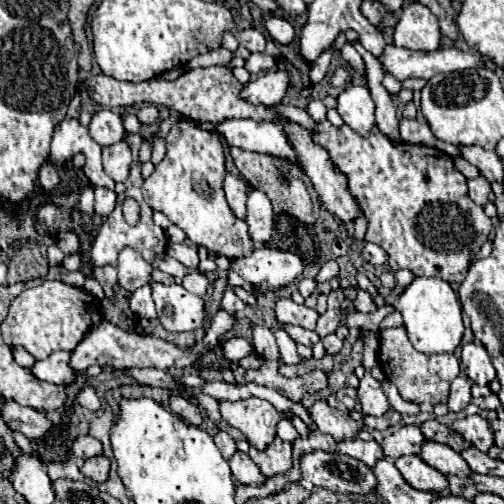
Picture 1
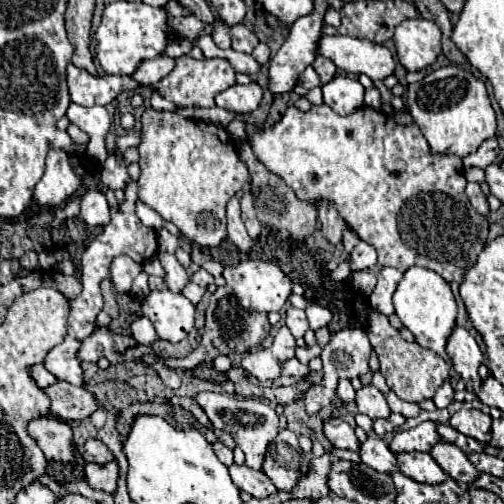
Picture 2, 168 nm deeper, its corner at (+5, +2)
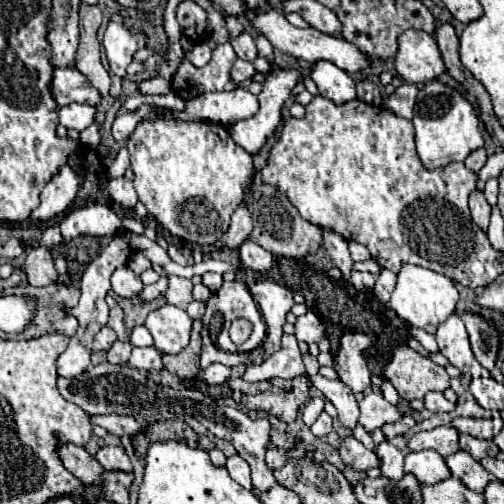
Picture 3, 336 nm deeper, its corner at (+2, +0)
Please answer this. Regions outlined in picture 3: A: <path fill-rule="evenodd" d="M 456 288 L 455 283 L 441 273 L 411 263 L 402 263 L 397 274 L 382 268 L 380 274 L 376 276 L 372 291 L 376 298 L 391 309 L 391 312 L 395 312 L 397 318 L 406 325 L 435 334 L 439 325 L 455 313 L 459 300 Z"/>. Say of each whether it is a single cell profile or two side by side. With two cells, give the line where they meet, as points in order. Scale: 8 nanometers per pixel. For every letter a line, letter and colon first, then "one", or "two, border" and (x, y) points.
A: two, border (397, 274), (392, 289), (387, 304)

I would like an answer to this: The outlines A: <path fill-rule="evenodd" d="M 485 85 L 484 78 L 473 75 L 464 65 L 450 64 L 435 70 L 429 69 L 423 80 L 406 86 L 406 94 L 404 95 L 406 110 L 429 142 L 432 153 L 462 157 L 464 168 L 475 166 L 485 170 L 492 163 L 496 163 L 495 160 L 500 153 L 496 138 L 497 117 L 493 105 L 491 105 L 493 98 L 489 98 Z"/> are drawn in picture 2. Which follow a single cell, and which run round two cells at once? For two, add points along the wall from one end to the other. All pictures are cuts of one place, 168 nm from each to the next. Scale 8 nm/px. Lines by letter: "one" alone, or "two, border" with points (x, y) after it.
A: two, border (495, 137), (487, 138), (473, 152), (462, 158)

